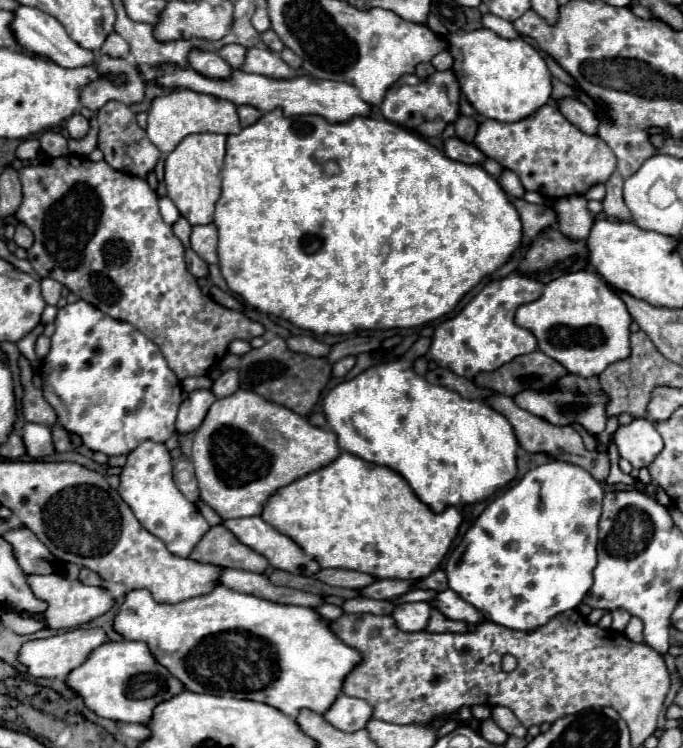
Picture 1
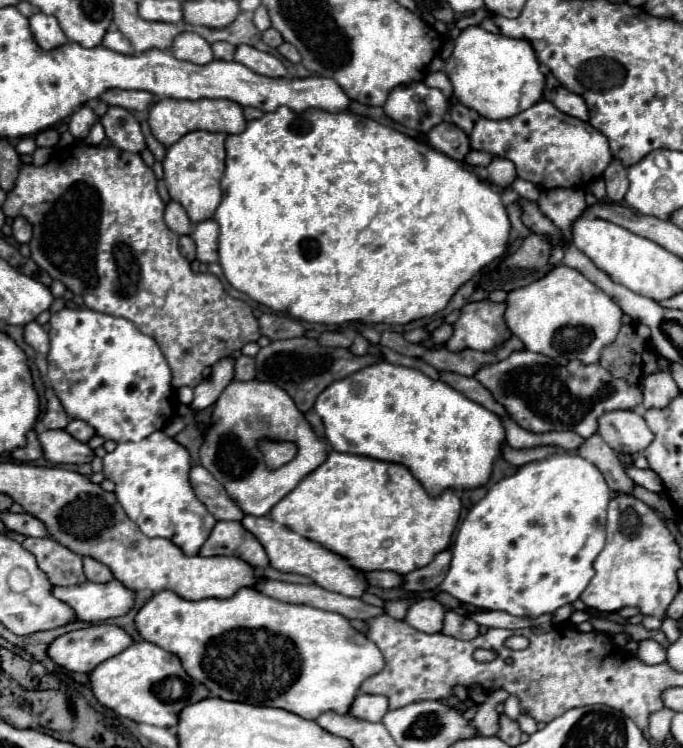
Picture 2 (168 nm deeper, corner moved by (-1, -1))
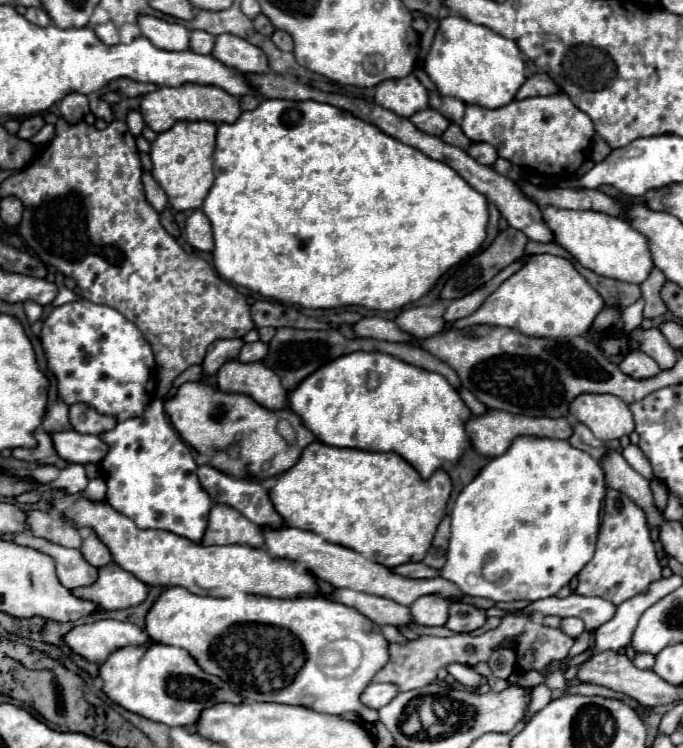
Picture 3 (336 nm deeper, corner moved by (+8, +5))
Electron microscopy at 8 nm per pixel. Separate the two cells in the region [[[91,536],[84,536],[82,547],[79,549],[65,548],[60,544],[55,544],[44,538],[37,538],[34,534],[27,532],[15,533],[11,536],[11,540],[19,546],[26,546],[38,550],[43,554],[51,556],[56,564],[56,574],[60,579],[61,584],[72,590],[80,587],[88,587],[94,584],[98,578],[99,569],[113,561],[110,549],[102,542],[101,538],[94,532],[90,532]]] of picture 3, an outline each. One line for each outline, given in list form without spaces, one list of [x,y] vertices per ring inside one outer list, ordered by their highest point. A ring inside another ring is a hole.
[[[30,531],[15,533],[11,540],[19,546],[34,548],[51,556],[55,561],[56,574],[61,584],[70,590],[91,586],[98,578],[99,568],[89,564],[80,549],[65,548],[50,540],[37,538]]]
[[[90,532],[91,536],[84,536],[82,547],[79,548],[85,560],[96,566],[96,568],[103,568],[106,564],[113,561],[110,549],[102,542],[101,538],[94,532]]]

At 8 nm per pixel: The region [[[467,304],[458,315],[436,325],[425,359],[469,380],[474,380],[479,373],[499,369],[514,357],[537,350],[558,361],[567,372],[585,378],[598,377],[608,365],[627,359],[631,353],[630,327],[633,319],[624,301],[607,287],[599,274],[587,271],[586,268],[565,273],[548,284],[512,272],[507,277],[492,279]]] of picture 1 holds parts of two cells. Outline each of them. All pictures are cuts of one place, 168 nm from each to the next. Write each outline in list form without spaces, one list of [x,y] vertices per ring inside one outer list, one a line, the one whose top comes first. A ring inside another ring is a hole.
[[[586,268],[545,284],[542,295],[521,305],[515,315],[515,323],[536,337],[538,350],[562,364],[567,372],[585,378],[598,377],[608,365],[630,356],[632,322],[624,301],[599,274]]]
[[[516,272],[492,279],[458,315],[436,325],[425,359],[434,361],[443,369],[450,369],[456,375],[474,380],[479,373],[499,369],[514,357],[537,351],[536,337],[515,323],[515,315],[521,305],[538,299],[544,289],[545,284]]]

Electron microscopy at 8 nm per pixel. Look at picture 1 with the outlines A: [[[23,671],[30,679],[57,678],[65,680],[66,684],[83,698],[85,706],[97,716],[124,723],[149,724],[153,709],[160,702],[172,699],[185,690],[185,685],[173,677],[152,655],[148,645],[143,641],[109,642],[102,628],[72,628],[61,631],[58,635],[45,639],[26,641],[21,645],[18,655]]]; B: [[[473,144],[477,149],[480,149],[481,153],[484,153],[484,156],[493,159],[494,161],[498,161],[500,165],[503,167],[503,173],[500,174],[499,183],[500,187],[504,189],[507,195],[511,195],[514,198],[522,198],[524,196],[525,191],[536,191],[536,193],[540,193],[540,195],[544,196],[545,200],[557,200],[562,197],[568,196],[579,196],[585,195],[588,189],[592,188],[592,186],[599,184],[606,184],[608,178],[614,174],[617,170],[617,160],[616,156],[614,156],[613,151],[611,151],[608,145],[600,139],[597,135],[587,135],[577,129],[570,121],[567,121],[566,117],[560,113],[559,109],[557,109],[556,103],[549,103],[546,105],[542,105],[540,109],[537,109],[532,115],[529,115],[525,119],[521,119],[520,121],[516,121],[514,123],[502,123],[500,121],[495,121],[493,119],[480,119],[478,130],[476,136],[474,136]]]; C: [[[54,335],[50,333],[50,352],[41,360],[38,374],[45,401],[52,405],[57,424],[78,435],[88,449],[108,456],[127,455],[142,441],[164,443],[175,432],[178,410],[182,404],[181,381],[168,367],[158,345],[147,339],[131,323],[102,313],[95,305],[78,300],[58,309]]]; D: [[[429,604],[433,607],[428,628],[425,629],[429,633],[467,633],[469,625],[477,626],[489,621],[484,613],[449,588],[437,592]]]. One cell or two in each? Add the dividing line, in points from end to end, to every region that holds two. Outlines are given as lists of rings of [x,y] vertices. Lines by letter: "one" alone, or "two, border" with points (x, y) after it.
A: two, border (108, 642), (100, 644), (88, 658), (66, 676), (66, 680)
B: two, border (503, 169), (507, 168), (514, 172), (525, 190)
C: one
D: two, border (433, 608), (437, 608), (449, 618), (463, 620), (469, 624)

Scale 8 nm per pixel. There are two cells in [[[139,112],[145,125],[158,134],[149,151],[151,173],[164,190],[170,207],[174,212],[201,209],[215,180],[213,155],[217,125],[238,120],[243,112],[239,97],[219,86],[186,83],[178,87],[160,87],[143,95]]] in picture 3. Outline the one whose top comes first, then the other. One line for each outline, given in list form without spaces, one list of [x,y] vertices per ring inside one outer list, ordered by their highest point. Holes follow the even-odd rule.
[[[186,83],[178,87],[160,87],[155,92],[143,95],[139,112],[144,117],[145,125],[160,134],[172,128],[175,122],[183,120],[207,121],[217,125],[232,124],[238,120],[243,110],[240,107],[239,97],[219,86]]]
[[[178,121],[151,142],[151,173],[162,187],[173,211],[191,212],[201,209],[215,180],[213,155],[217,124],[207,121]]]

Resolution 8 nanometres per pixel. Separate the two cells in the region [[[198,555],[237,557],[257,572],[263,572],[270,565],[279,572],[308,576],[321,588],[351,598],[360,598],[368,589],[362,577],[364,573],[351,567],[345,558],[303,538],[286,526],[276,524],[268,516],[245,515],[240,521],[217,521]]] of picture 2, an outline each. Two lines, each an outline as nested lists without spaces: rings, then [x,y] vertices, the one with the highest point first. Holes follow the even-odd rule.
[[[245,515],[240,520],[240,524],[261,543],[269,557],[270,566],[279,572],[308,576],[313,580],[313,583],[318,584],[321,588],[351,598],[360,598],[368,589],[368,584],[362,577],[364,573],[351,567],[345,558],[330,552],[316,542],[303,538],[286,526],[276,524],[271,520],[271,517]]]
[[[217,521],[198,555],[237,557],[257,572],[263,572],[270,565],[261,543],[243,528],[240,521]]]

